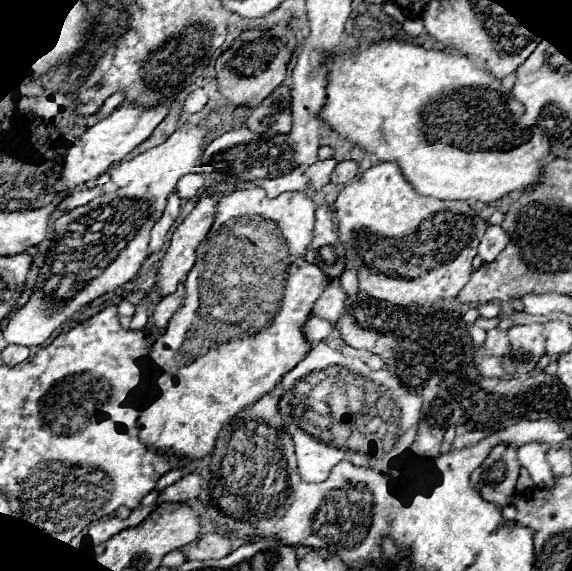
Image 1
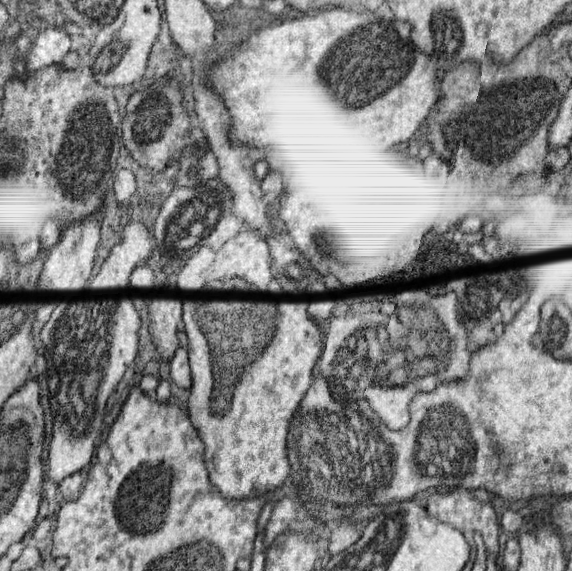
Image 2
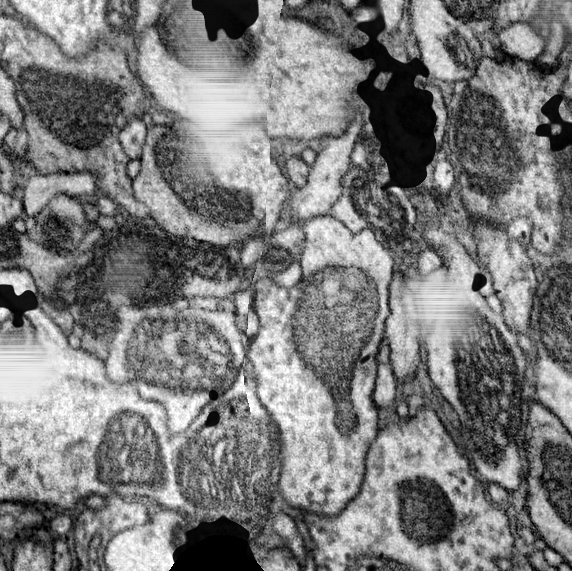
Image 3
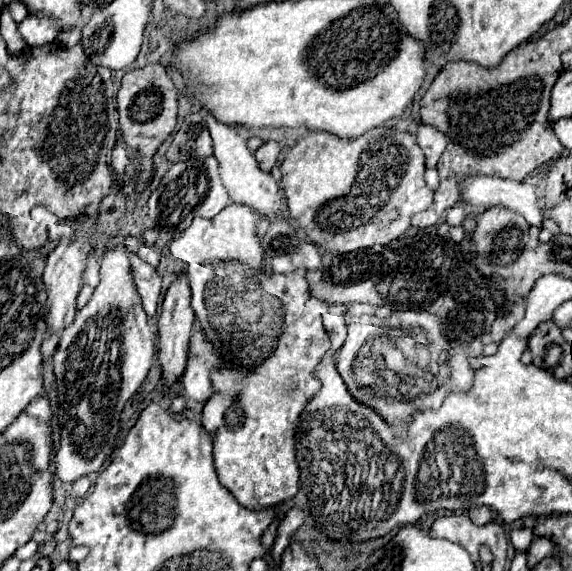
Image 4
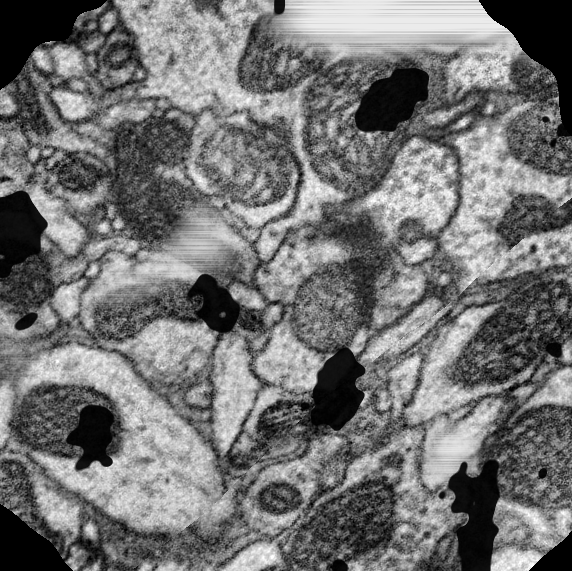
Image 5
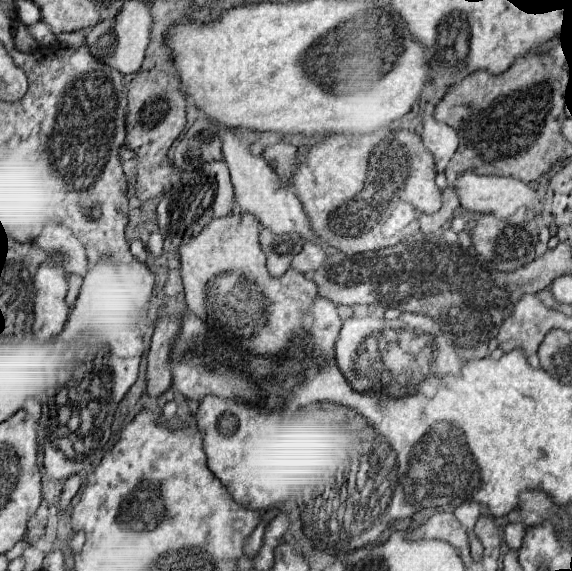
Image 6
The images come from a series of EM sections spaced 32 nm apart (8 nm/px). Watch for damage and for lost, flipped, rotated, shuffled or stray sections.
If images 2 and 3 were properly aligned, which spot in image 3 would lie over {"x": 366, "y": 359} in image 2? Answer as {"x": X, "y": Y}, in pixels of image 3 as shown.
{"x": 201, "y": 351}

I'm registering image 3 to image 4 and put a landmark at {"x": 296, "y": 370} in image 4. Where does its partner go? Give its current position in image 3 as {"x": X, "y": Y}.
{"x": 283, "y": 378}

